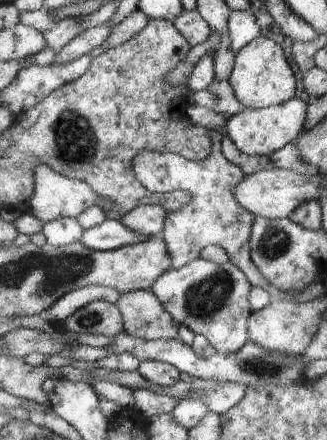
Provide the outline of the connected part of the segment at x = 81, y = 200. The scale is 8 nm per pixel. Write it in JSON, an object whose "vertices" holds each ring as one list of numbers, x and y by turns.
{"vertices":[[42,164,37,167,35,183,35,192,29,201,31,208,28,213,36,216,44,224,60,218,77,218,81,213,94,206,102,208,105,212,113,211,113,203,108,198,103,198,96,193,86,182,74,178,68,179,54,171,49,165]]}

